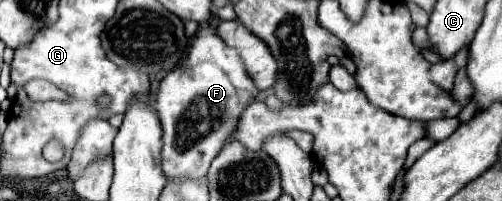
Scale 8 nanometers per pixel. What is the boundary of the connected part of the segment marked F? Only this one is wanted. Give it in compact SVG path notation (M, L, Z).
M214 29L198 31L182 65L170 71L158 89L156 111L162 125L162 171L166 179L202 179L212 159L226 145L242 109L256 95L258 89L246 77L238 53L220 41Z

